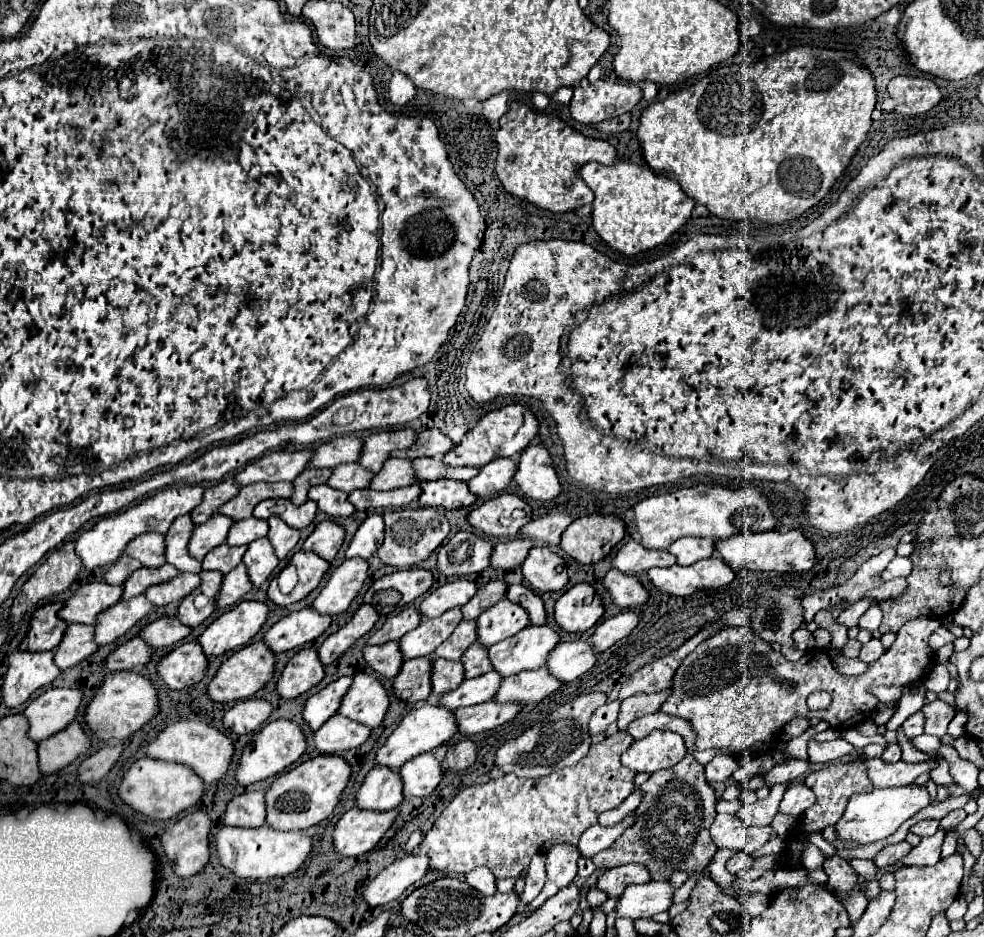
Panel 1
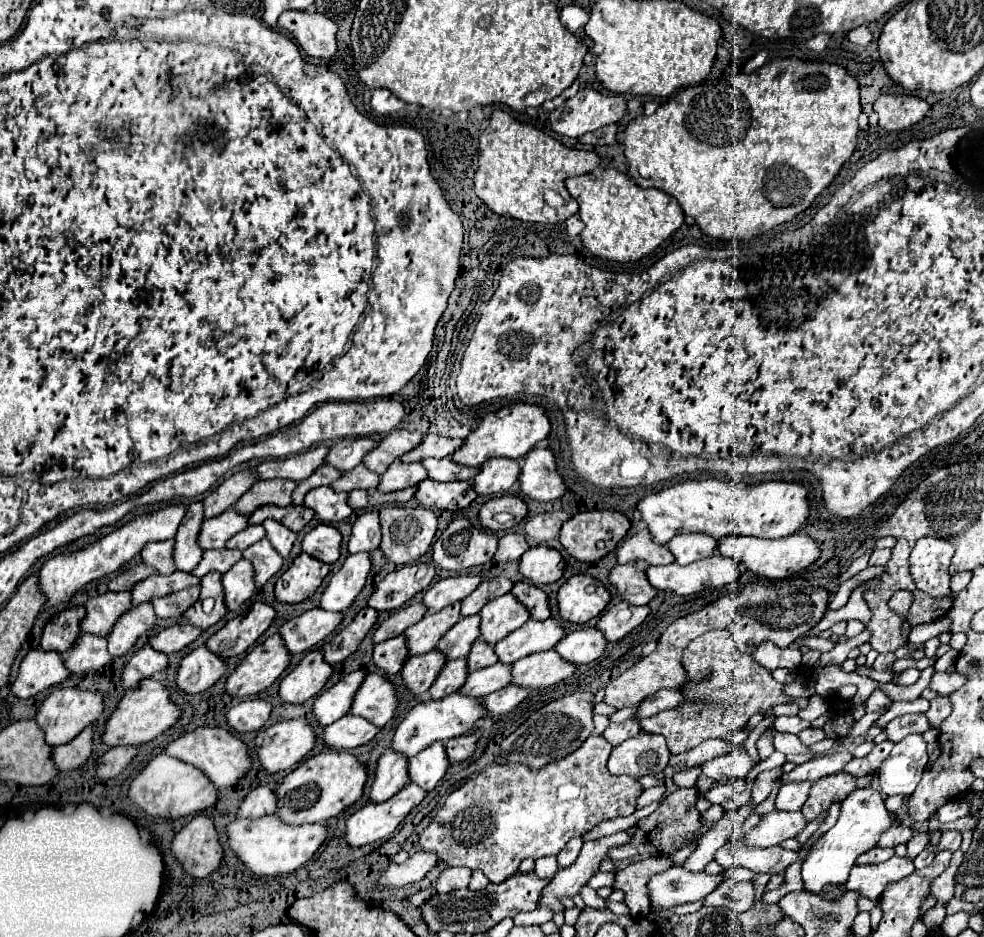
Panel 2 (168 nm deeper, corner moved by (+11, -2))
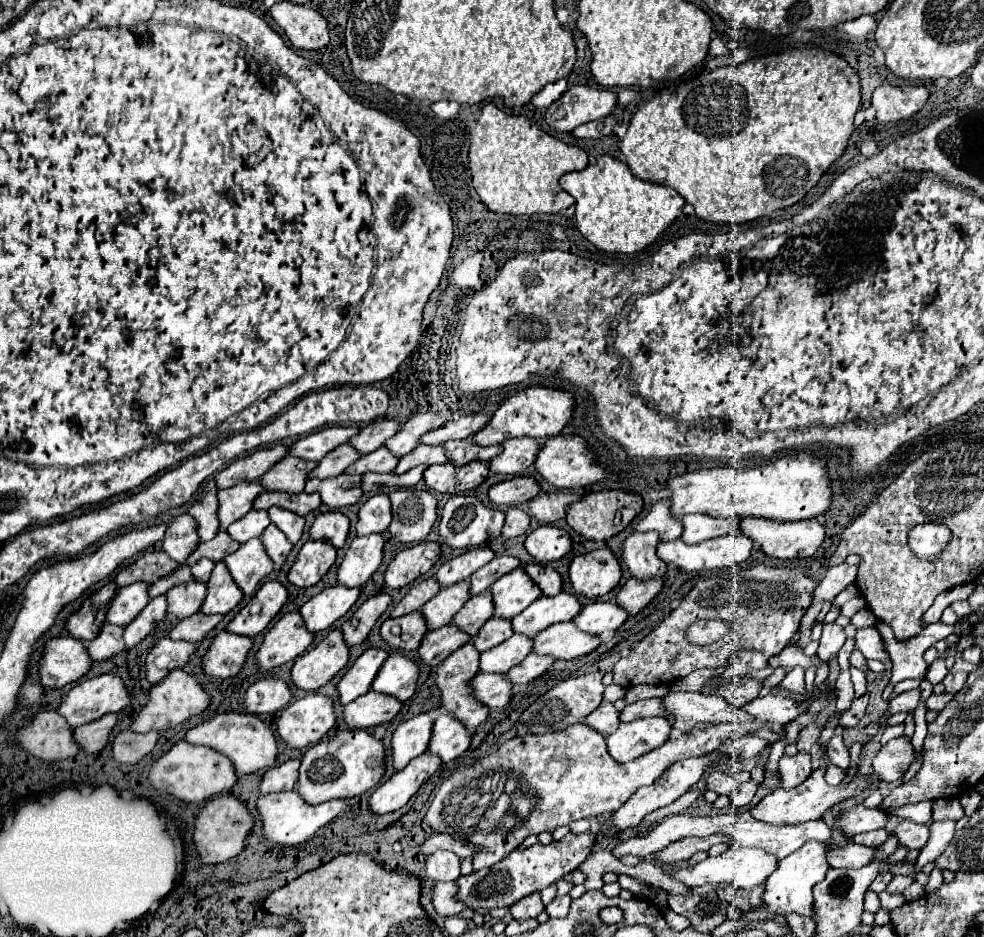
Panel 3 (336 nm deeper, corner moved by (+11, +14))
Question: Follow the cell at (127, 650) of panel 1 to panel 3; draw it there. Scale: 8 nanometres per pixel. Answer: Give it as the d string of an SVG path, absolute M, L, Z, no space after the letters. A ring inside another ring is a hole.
M162 638L158 644L150 650L146 658L148 668L148 680L152 684L162 682L170 670L182 668L188 664L188 660L196 654L196 646L190 642L178 642L172 638Z

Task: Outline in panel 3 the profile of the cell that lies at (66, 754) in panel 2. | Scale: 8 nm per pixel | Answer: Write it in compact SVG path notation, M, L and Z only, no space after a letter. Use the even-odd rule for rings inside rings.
M108 714L92 724L84 724L76 728L76 740L80 740L82 752L98 754L108 744L110 732L116 726L116 722L118 722L118 714Z

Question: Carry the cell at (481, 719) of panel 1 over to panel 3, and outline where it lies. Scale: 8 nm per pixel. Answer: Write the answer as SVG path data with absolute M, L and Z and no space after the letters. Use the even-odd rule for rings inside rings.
M528 654L520 664L516 664L516 668L512 668L508 672L508 678L514 682L514 684L524 684L524 682L530 682L538 676L542 676L552 664L556 662L556 658L552 656L542 656L542 654Z

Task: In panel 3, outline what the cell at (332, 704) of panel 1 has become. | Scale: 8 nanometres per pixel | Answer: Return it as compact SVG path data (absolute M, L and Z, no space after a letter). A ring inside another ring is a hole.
M366 650L354 664L352 668L344 674L344 678L338 682L338 692L340 692L340 702L350 704L358 696L366 694L380 670L380 666L386 662L388 652L386 650Z

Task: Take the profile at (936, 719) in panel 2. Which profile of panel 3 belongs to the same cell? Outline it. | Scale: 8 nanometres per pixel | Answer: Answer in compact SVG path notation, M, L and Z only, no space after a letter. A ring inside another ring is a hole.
M956 672L956 674L946 674L944 678L944 686L946 686L946 692L960 692L964 682L966 682L968 674L966 672Z

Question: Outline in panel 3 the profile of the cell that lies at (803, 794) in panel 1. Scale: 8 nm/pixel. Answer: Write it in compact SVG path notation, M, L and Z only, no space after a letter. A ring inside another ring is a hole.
M798 752L796 756L782 756L780 758L780 776L782 788L796 788L810 776L810 754Z

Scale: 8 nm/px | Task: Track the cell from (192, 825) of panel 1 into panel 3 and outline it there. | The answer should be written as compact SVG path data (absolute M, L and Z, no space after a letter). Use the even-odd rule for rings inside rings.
M222 794L220 798L210 800L196 818L196 830L194 830L194 844L200 854L200 862L204 864L220 864L230 858L236 858L246 844L246 838L250 836L254 828L254 816L250 814L248 806L240 802L232 794Z

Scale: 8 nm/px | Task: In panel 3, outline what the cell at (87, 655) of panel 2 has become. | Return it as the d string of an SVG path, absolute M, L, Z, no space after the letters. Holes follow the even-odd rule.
M104 624L104 630L100 630L100 636L96 636L94 642L88 644L92 660L108 660L120 652L126 650L124 644L124 628L114 624Z

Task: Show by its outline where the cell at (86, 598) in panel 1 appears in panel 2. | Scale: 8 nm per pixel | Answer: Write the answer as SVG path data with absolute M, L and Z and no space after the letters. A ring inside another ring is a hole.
M104 592L92 596L84 604L86 616L80 620L80 630L106 636L112 630L112 624L118 620L120 612L126 612L130 606L130 592Z

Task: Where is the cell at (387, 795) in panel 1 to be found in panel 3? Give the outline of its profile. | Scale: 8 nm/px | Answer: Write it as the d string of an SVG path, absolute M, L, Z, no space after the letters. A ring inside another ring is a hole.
M418 714L394 730L392 736L394 770L402 770L412 758L428 750L432 726L434 726L432 714Z

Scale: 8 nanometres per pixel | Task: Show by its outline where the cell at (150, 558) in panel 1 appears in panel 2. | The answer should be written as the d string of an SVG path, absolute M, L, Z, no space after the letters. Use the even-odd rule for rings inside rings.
M164 540L164 542L148 542L142 550L140 550L140 560L146 566L152 566L158 570L158 574L170 574L174 572L174 564L172 564L172 540Z

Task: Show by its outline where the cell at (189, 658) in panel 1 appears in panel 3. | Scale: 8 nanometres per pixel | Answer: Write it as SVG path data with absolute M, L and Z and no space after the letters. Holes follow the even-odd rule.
M220 632L210 652L204 656L204 672L212 678L230 678L236 676L246 662L248 652L252 650L254 640L248 636L238 636L232 632Z

